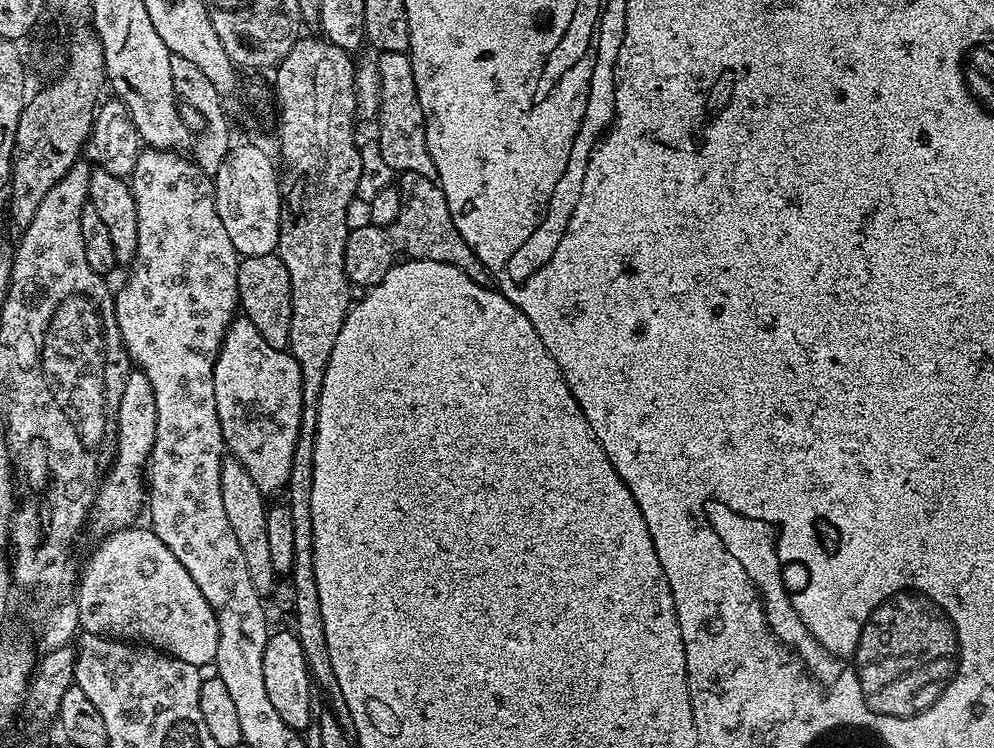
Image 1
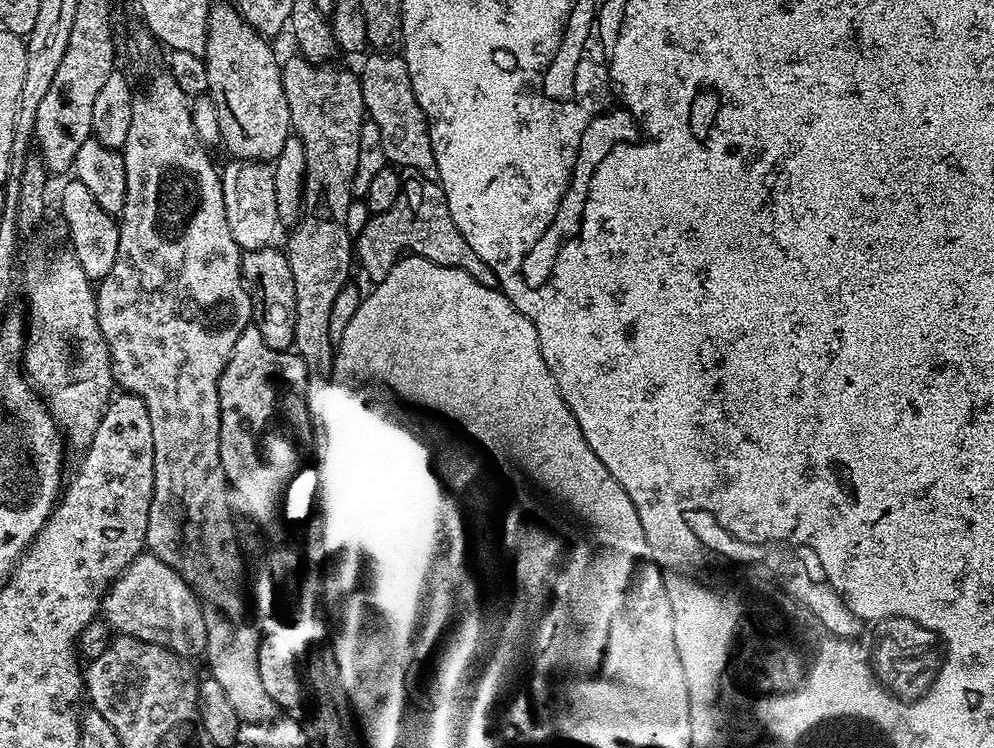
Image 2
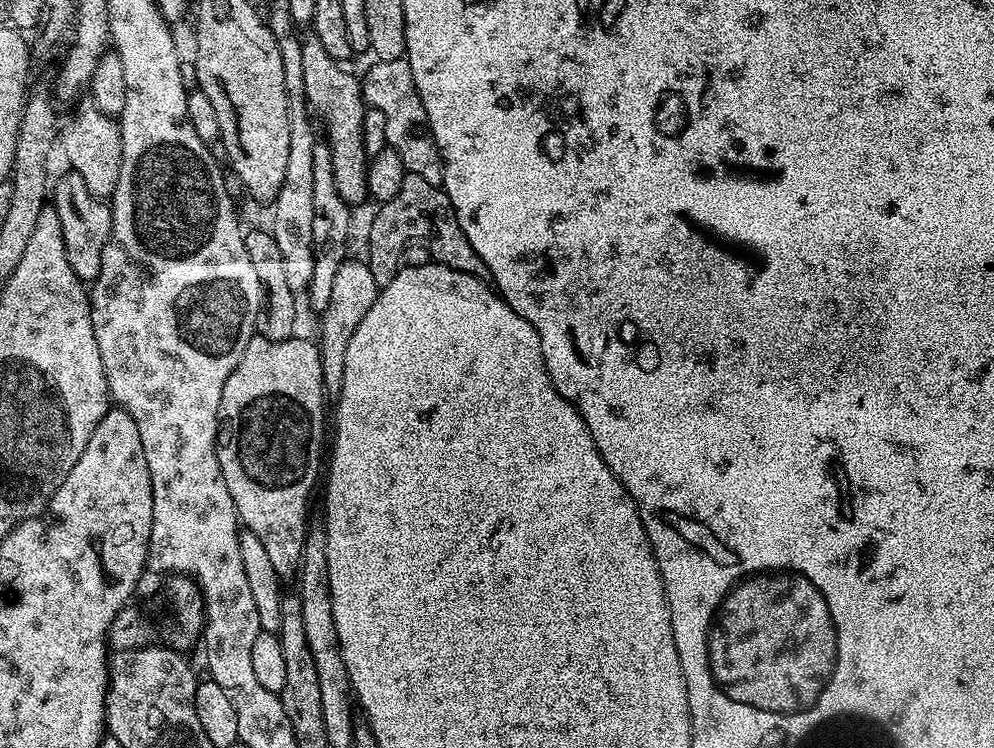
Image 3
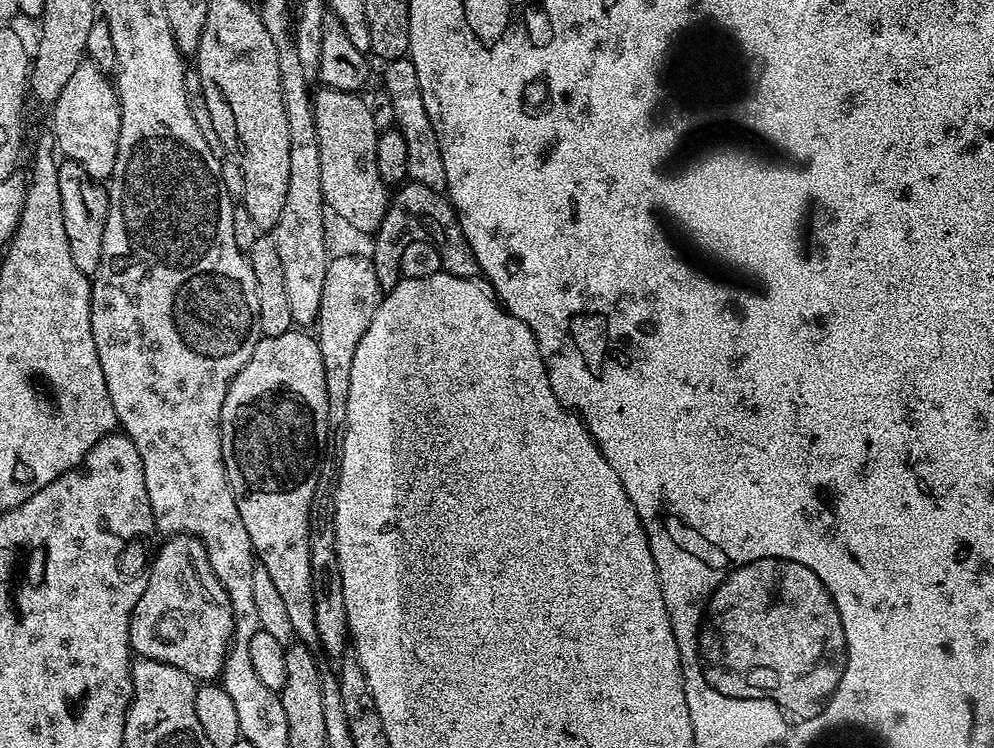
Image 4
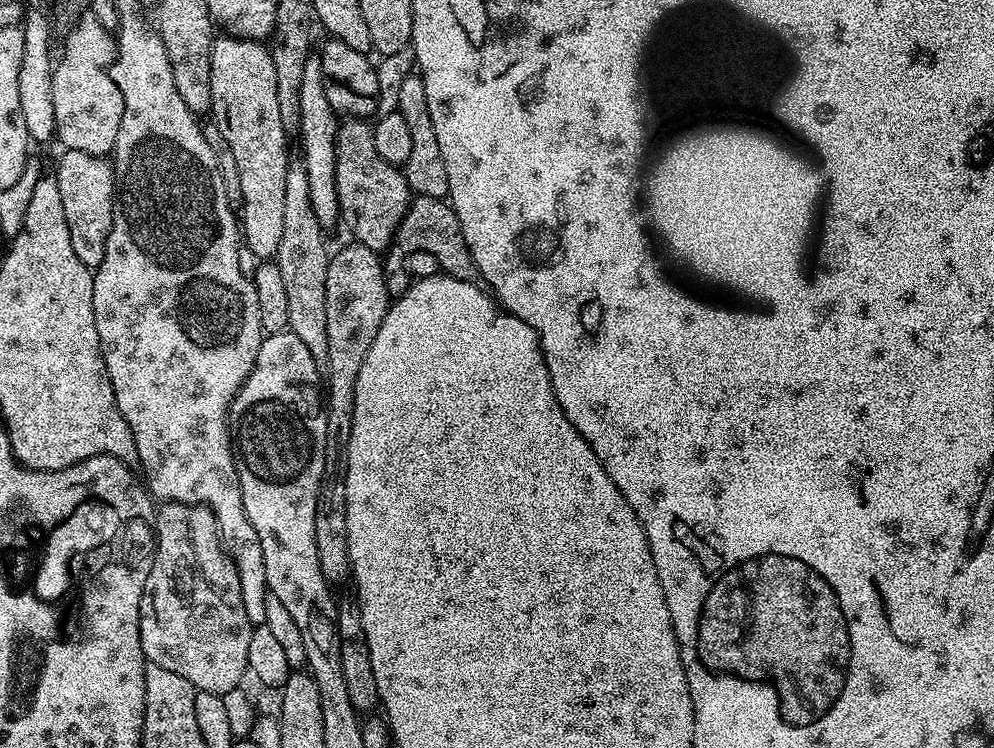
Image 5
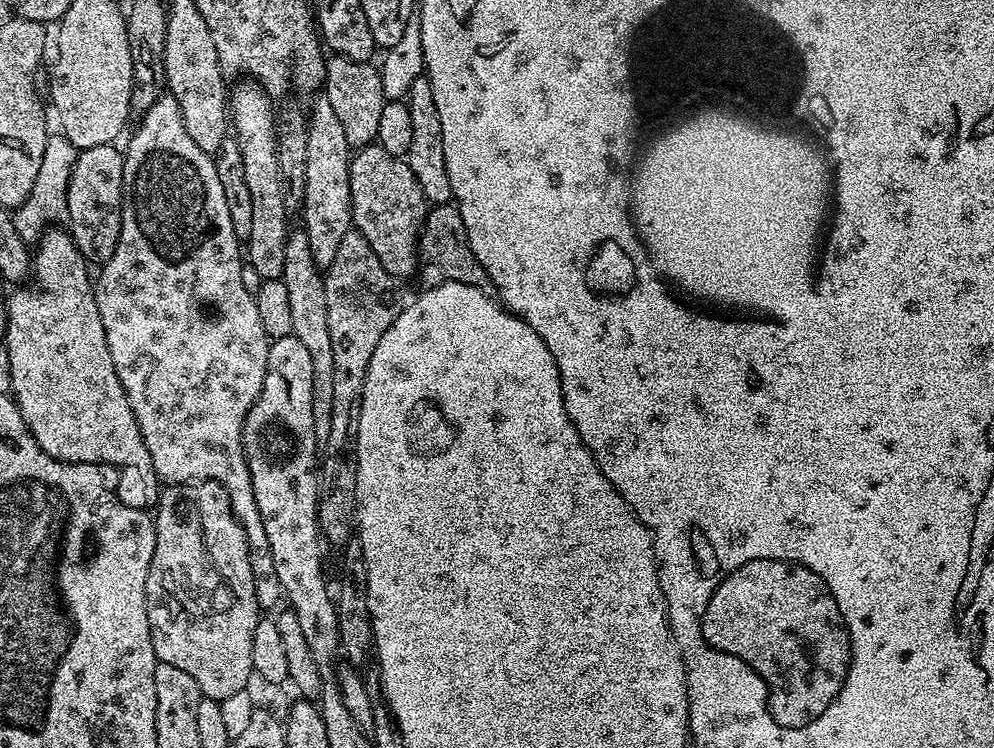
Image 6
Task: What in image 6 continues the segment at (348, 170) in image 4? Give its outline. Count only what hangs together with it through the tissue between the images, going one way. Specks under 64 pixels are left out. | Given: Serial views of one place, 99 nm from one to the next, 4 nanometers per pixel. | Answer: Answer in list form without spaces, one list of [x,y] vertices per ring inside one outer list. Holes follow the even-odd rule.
[[[373,142],[351,157],[348,170],[355,231],[361,232],[366,242],[370,242],[370,250],[378,254],[378,262],[382,262],[393,278],[412,276],[415,272],[417,275],[420,234],[430,205],[407,159],[386,154],[380,144]]]

